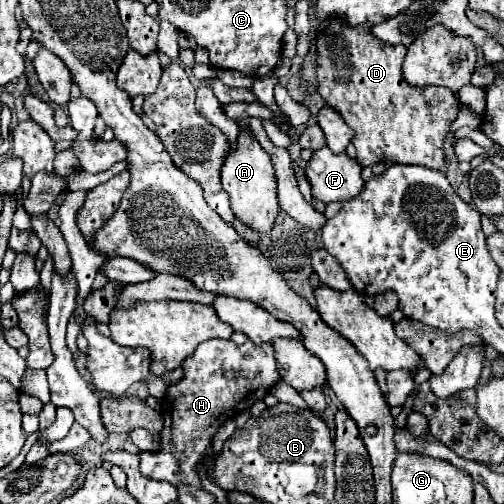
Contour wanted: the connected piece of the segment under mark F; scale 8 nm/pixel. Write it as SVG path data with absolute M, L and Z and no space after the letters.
M328 147L314 151L304 167L312 195L322 203L354 199L364 187L360 171L362 167L356 159L346 153L336 155Z

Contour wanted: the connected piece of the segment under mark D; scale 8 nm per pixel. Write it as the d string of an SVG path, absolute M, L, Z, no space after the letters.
M372 25L360 27L328 27L318 41L314 41L320 55L318 65L318 93L334 107L348 127L352 127L352 143L356 147L356 159L362 167L372 167L378 161L392 161L400 165L422 165L428 169L442 169L446 165L444 139L450 133L450 125L456 119L460 107L456 93L446 87L408 87L402 77L402 61L406 49L402 45L390 47L372 39Z

